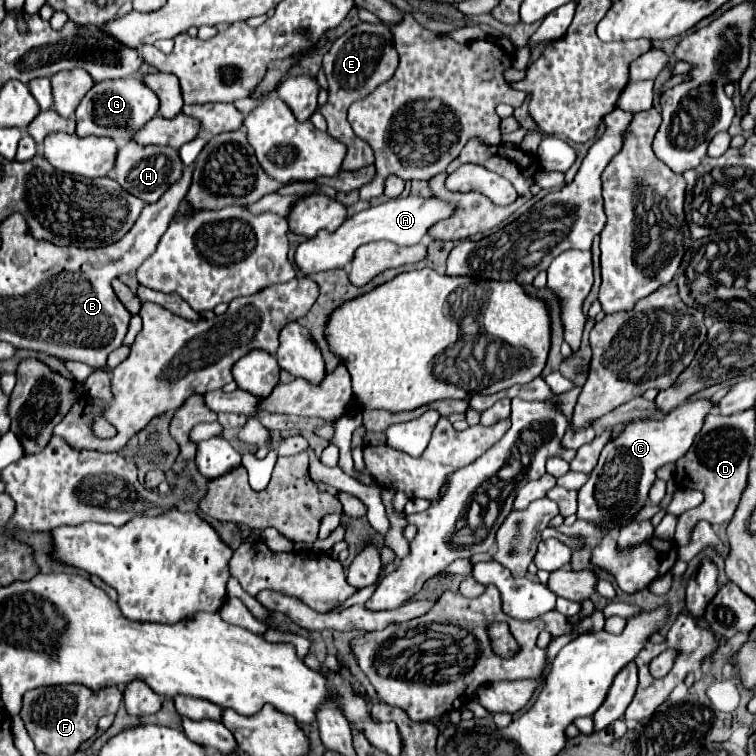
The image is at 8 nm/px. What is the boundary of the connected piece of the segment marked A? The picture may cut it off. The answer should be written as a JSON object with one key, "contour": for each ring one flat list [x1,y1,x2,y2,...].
{"contour":[[408,196,408,198,394,198,388,200,384,204,378,206,370,206,350,218,346,218,346,222,334,230,320,230,314,238,304,240,294,254,294,262,296,262,296,270,302,276,310,276,316,272,326,272,326,270,338,270,344,268,346,264,352,262,354,252,368,242,378,242,378,240,388,240,394,242,398,246,412,246,418,244,422,240,422,236,426,234,426,230,442,220,448,218,454,212,452,204,446,204,442,200,436,198,418,198,418,196]]}

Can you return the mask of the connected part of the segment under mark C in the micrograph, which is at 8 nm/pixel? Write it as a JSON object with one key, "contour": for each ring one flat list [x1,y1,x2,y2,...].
{"contour":[[696,400,682,404,664,418,630,422,616,440,604,446,588,482,578,490,576,516,600,526,604,532,630,524,630,520,646,506,656,472,666,464,678,462,690,450,694,436,700,432,704,416,710,410,710,400]]}

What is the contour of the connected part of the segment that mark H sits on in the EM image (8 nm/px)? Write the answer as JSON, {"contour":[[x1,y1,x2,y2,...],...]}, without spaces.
{"contour":[[130,140,120,146,118,156,116,156,116,166,108,176,114,178,132,196,150,204,150,202,156,202,174,182,178,182,182,172,184,172,184,164,180,162,180,156,174,148,170,148,170,146,140,146,138,142]]}

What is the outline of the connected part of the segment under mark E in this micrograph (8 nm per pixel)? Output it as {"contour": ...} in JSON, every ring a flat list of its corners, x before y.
{"contour":[[360,22,358,26,346,30,330,46,330,50,324,54,322,68,324,68,326,80,328,80,328,102,324,106,318,106,318,110,328,122,328,134,348,146,348,154,346,154,346,158,342,162,342,170,360,170,360,168,370,166,374,162,372,148,368,146,368,142,360,140,352,132,352,128,350,128,350,124,346,120,346,112,348,112,352,102,366,98,382,82,390,80,396,66,398,66,398,54,394,50,392,34,390,34,386,24]]}

